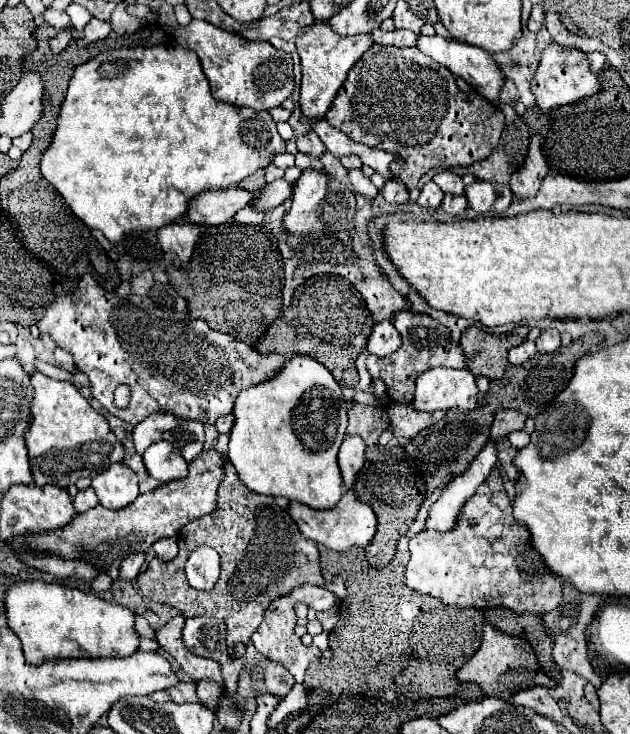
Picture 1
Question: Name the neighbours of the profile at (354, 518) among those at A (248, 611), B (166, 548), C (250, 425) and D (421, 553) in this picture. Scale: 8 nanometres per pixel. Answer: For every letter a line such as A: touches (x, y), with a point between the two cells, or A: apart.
A: touches (300, 530)
B: apart
C: touches (318, 508)
D: apart

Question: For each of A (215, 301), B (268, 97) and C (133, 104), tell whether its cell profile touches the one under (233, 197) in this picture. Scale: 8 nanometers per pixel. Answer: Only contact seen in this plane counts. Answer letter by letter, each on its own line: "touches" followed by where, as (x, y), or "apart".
A: touches (217, 226)
B: apart
C: touches (202, 192)

